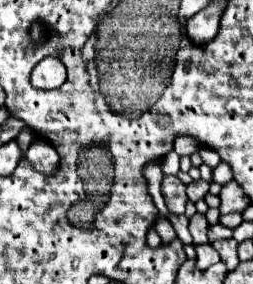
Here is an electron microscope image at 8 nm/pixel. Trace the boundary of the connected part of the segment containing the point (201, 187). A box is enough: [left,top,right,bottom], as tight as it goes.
[187,179,209,203]

